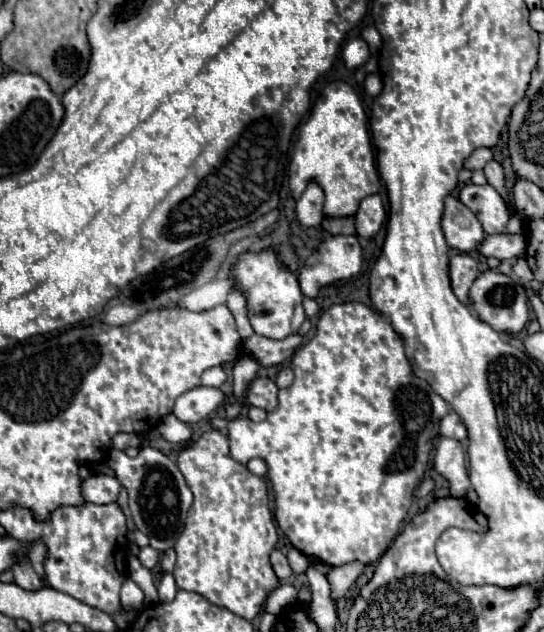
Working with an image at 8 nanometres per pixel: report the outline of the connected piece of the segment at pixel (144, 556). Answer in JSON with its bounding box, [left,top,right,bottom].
[137,547,159,569]

